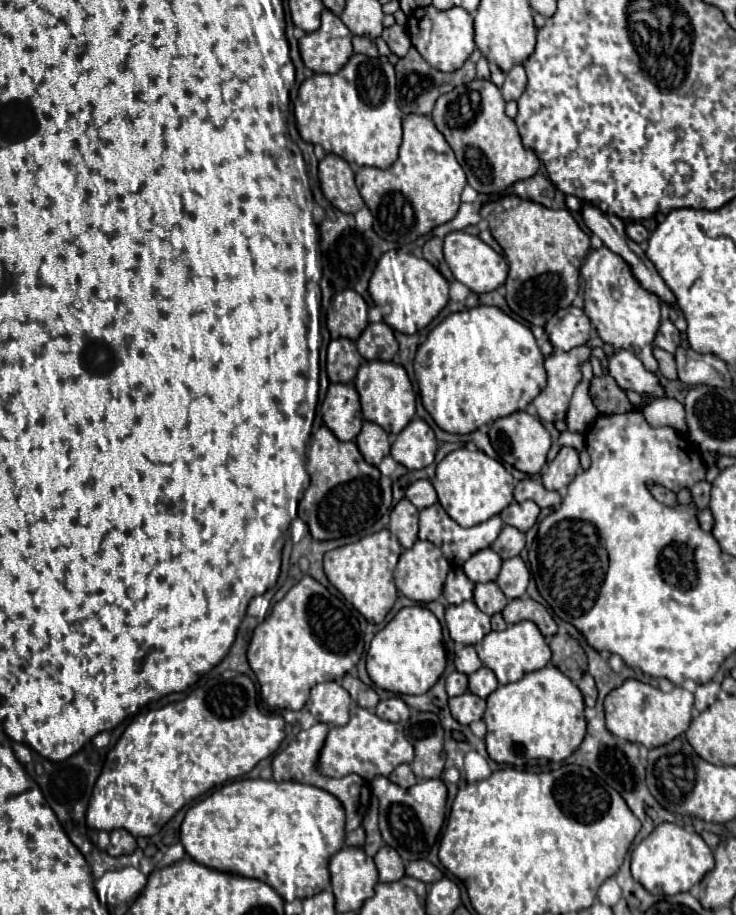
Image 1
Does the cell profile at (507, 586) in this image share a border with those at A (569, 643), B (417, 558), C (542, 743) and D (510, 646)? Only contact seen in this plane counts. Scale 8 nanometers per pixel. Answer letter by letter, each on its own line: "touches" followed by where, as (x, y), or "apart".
A: apart
B: apart
C: apart
D: apart

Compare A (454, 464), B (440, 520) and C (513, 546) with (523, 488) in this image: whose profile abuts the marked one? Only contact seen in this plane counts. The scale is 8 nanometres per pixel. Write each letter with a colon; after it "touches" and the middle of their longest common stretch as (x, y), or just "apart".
A: touches (513, 490)
B: apart
C: apart

